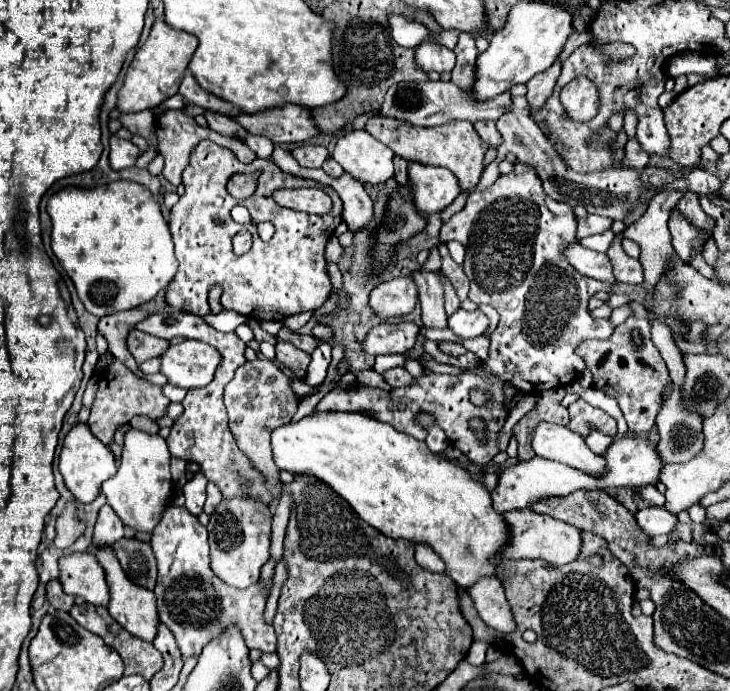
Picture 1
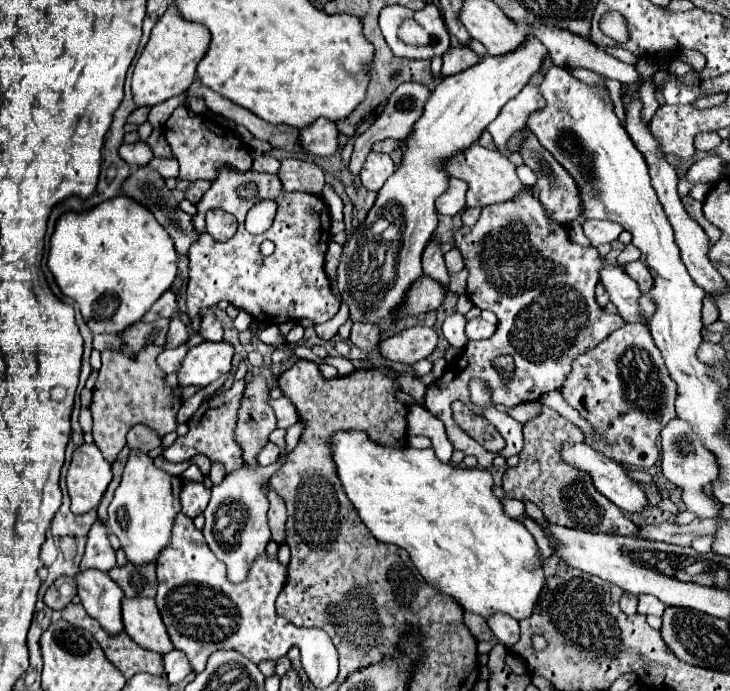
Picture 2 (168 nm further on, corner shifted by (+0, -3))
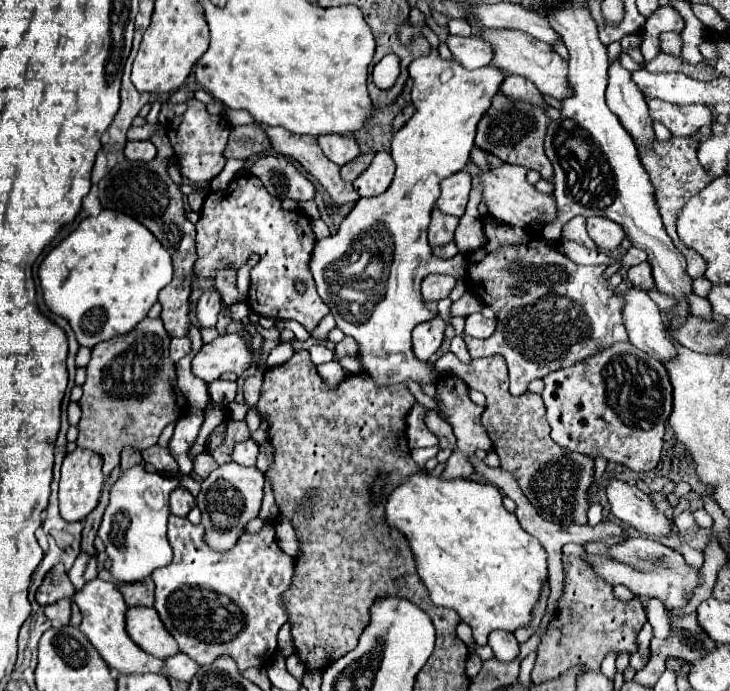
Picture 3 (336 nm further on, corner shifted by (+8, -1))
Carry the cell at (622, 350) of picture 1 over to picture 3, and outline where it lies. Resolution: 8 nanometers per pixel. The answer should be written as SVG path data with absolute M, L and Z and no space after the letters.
M616 342L570 368L548 374L544 378L542 398L546 404L546 420L552 428L550 436L556 444L590 458L602 456L634 472L650 472L656 468L662 452L664 426L672 410L672 386L662 362L636 350L630 342Z

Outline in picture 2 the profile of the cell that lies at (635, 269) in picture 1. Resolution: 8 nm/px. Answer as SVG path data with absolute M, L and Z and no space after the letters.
M638 260L638 262L632 262L632 264L624 266L624 268L626 268L626 274L638 282L638 286L640 286L640 290L644 294L652 288L652 274L648 272L648 266L644 262Z

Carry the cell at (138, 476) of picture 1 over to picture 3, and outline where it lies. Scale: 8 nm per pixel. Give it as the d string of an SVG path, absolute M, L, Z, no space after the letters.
M134 466L122 472L120 480L110 490L110 504L104 512L98 536L112 560L112 576L116 582L138 582L152 570L166 566L172 560L172 548L166 538L168 524L168 494L178 486L178 478L164 474L148 474L144 466Z

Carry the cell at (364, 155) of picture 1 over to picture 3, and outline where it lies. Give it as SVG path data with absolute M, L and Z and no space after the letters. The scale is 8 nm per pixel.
M378 152L374 156L372 164L368 166L368 170L364 170L354 180L354 188L360 196L376 196L384 188L388 188L388 184L392 182L392 174L394 174L394 162L392 162L390 154Z

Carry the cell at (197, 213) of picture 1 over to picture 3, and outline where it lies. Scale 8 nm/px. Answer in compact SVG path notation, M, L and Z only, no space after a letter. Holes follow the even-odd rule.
M252 174L236 176L228 188L212 190L204 200L196 230L198 258L194 262L194 276L198 278L214 280L220 270L240 270L252 252L260 256L260 262L250 272L248 308L254 314L274 320L296 320L310 332L330 312L316 292L308 266L316 244L310 216L302 210L280 208L278 200L264 190L260 178ZM298 282L304 284L304 292L298 292Z

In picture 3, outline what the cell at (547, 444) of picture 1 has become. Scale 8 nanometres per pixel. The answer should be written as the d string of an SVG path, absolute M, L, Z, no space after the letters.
M610 478L606 486L606 496L612 514L624 524L634 526L636 530L648 536L656 536L656 538L670 536L672 532L670 520L664 514L660 514L654 508L650 496L638 490L636 486L622 482L618 478Z

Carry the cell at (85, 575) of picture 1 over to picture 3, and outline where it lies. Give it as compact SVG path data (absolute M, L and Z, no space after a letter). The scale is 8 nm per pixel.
M94 578L84 584L82 590L74 594L74 602L78 604L82 612L82 624L80 630L88 636L88 640L94 644L94 648L100 652L100 656L106 660L106 664L120 674L144 674L144 672L154 672L160 674L162 670L162 660L146 654L140 650L130 636L124 630L124 614L126 614L126 602L116 588L114 582L104 582L100 578Z

